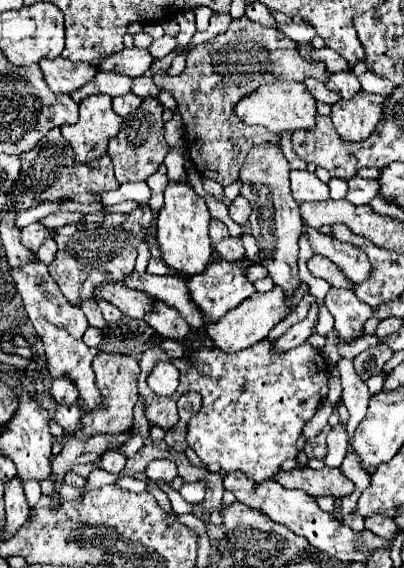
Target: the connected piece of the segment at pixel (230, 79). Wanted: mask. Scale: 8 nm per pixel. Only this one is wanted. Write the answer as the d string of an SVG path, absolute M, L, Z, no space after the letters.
M239 18L239 20L233 20L229 30L217 38L213 38L211 42L203 42L203 44L197 44L189 54L187 54L187 66L183 70L183 74L171 78L171 76L165 76L165 72L157 72L153 76L155 84L159 84L163 90L169 90L175 100L177 100L177 106L179 106L179 112L183 116L183 122L185 122L185 130L187 130L187 146L189 146L189 158L191 162L195 164L195 168L199 170L201 176L207 176L211 180L217 180L221 186L229 186L233 184L237 178L239 178L239 170L243 168L245 164L245 156L247 152L261 144L261 142L279 142L279 136L277 134L269 134L263 126L249 126L249 124L243 124L235 112L233 112L233 106L247 94L247 92L253 92L255 88L259 88L261 84L267 84L267 82L275 82L275 80L297 80L301 82L303 78L307 76L313 76L315 80L325 80L329 74L325 70L325 66L321 62L309 62L305 58L301 58L295 50L295 42L289 40L287 36L283 36L281 32L277 32L275 28L267 28L267 26L261 26L257 22L251 22L249 18Z

